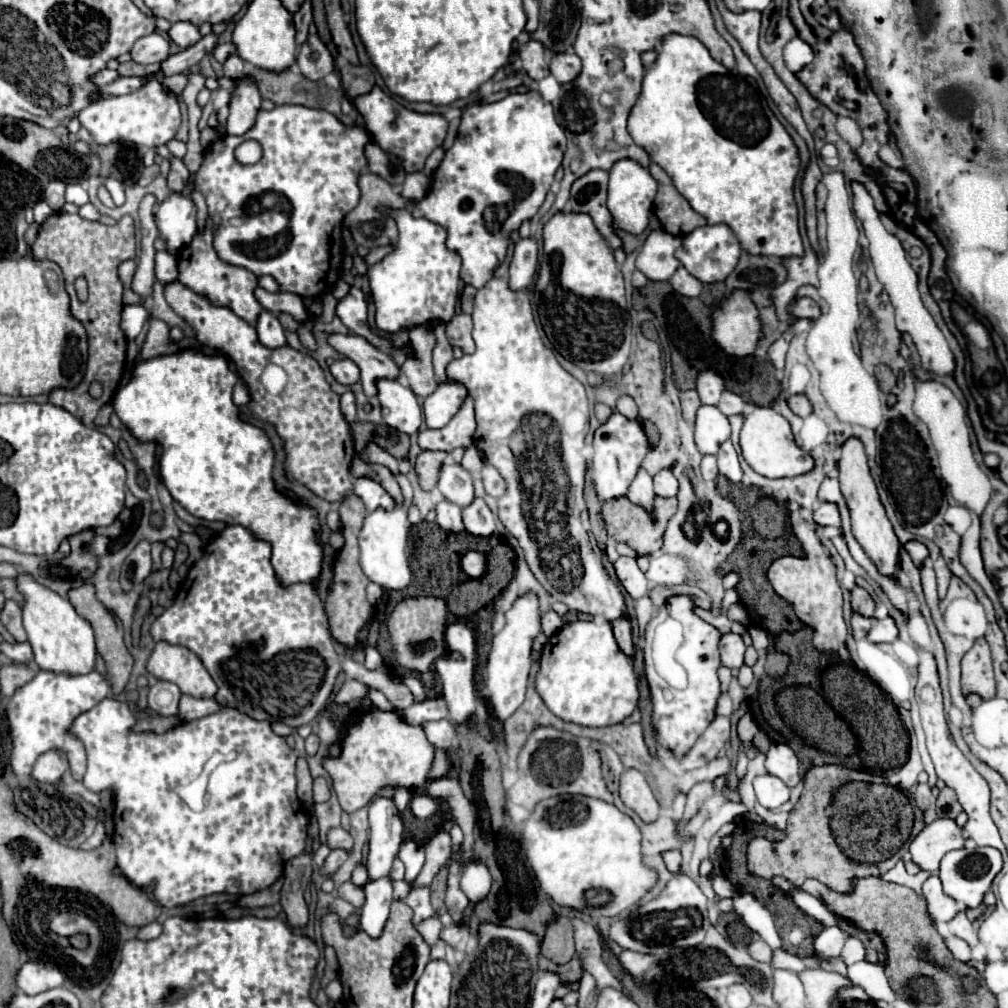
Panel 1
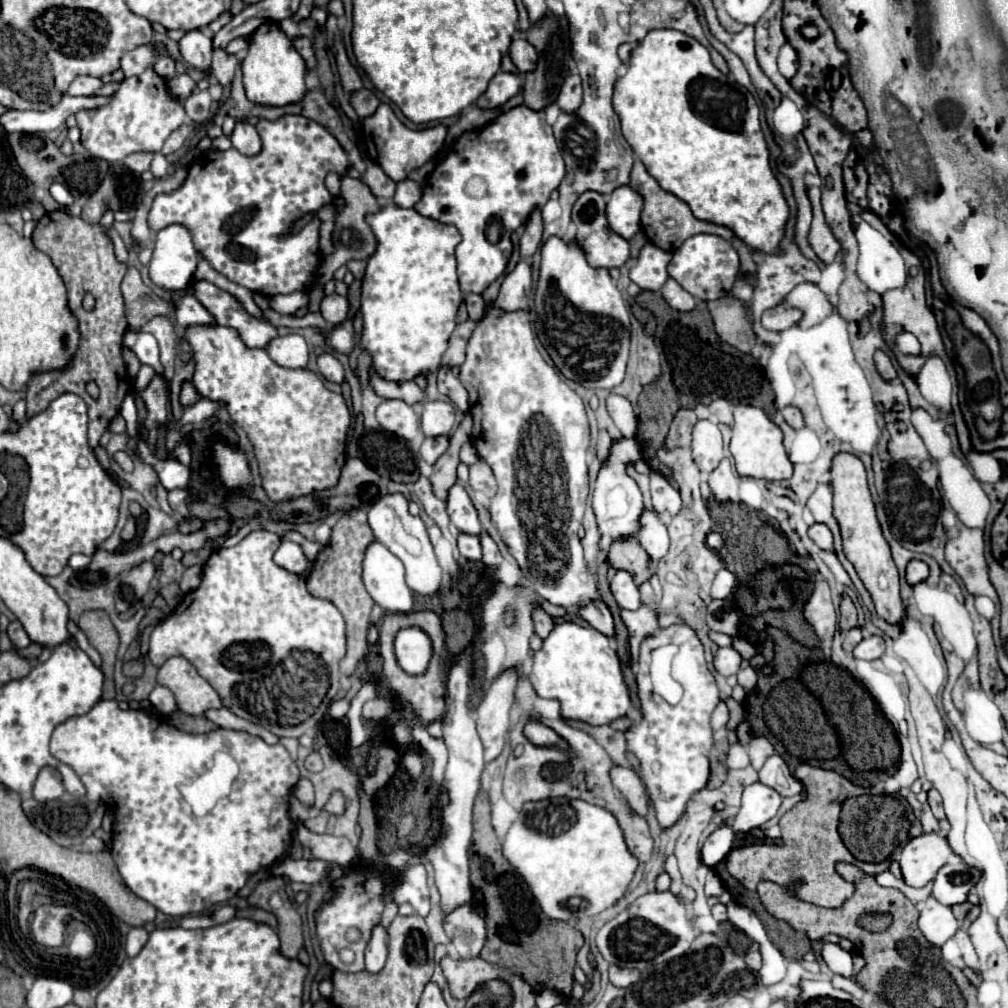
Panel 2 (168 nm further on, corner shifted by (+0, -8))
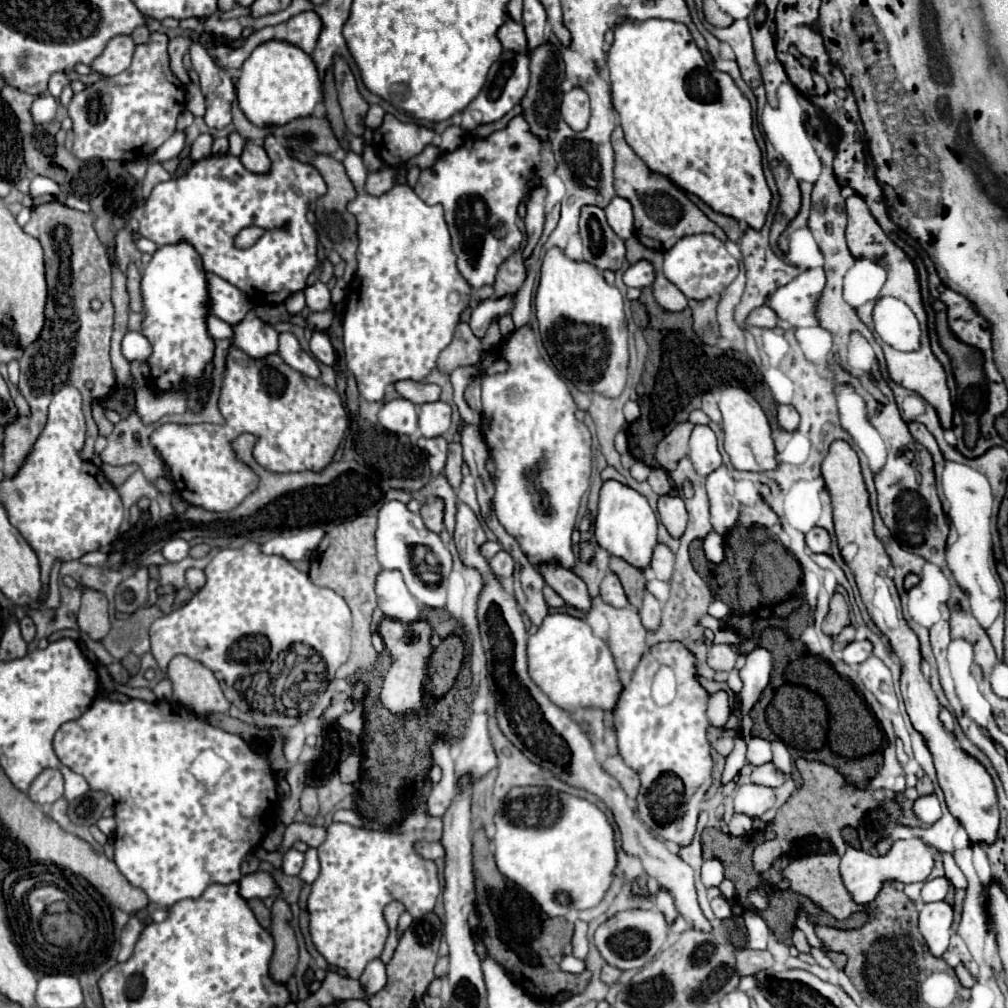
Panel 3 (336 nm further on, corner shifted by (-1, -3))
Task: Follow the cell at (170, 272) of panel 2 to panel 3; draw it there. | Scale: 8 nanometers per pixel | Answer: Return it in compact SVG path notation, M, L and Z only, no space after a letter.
M189 243L159 247L143 271L141 295L141 333L153 345L153 353L147 359L153 385L161 391L171 391L183 381L193 387L201 385L205 379L205 367L215 355L215 341L207 331L209 295L199 253Z

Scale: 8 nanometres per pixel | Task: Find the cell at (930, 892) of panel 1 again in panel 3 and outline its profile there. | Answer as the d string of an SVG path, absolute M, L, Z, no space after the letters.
M937 901L923 905L919 913L919 931L935 957L941 957L949 947L951 923L953 923L953 909L949 903Z

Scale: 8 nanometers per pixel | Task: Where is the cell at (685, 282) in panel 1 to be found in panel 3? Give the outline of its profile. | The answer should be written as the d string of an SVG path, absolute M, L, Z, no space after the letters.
M657 273L655 277L653 297L667 311L683 311L687 307L687 297L673 283L669 283L663 273Z

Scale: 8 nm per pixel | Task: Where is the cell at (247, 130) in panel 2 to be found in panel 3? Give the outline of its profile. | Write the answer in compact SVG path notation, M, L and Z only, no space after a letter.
M247 141L245 143L245 151L241 155L241 163L251 173L269 173L269 169L271 169L271 161L269 161L265 149L261 145L257 145L255 141Z

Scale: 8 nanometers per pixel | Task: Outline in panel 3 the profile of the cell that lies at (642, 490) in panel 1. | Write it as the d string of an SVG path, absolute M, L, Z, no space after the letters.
M657 545L651 559L651 571L657 579L669 581L673 573L673 553L665 545Z

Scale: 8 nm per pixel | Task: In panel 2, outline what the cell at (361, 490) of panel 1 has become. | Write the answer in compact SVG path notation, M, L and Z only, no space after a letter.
M388 494L370 506L368 510L368 524L376 536L394 556L398 556L406 568L406 582L410 590L418 594L434 594L442 582L442 570L436 562L432 544L426 534L426 526L418 516L410 516L408 512L408 498L404 494Z

